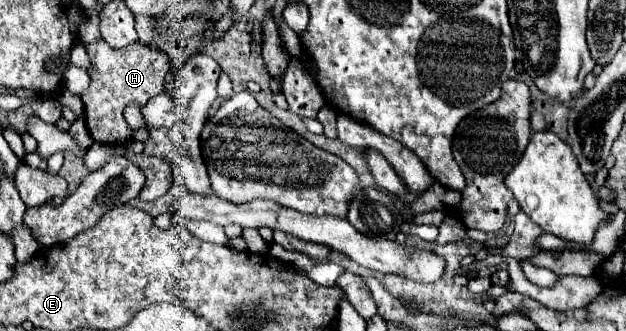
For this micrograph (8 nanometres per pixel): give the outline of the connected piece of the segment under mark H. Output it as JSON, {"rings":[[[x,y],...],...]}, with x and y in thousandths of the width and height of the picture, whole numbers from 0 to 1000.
{"rings":[[[160,121],[137,139],[137,151],[150,193],[150,211],[144,218],[144,266],[131,284],[141,393],[147,393],[147,417],[160,435],[195,435],[211,405],[211,387],[195,350],[198,320],[230,320],[243,290],[256,284],[262,272],[262,230],[272,205],[272,181],[262,157],[243,151],[224,127],[185,151],[176,145],[166,121]]]}

